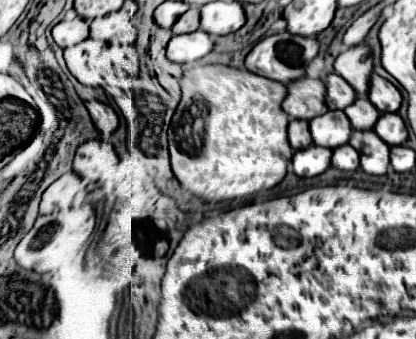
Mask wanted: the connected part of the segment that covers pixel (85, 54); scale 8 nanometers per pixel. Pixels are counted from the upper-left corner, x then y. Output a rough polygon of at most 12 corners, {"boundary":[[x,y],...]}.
{"boundary":[[86,38],[64,48],[84,86],[126,88],[138,76],[136,46]]}

